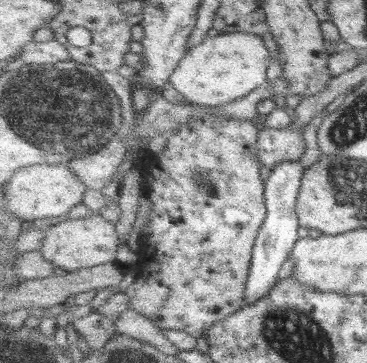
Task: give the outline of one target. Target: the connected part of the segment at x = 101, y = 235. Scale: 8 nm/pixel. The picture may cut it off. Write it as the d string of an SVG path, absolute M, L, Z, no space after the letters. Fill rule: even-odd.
M94 213L88 218L79 218L78 220L61 219L55 221L45 231L44 247L41 250L44 257L67 272L115 262L115 256L121 248L119 245L121 240L119 240L115 223L107 220L100 213Z

